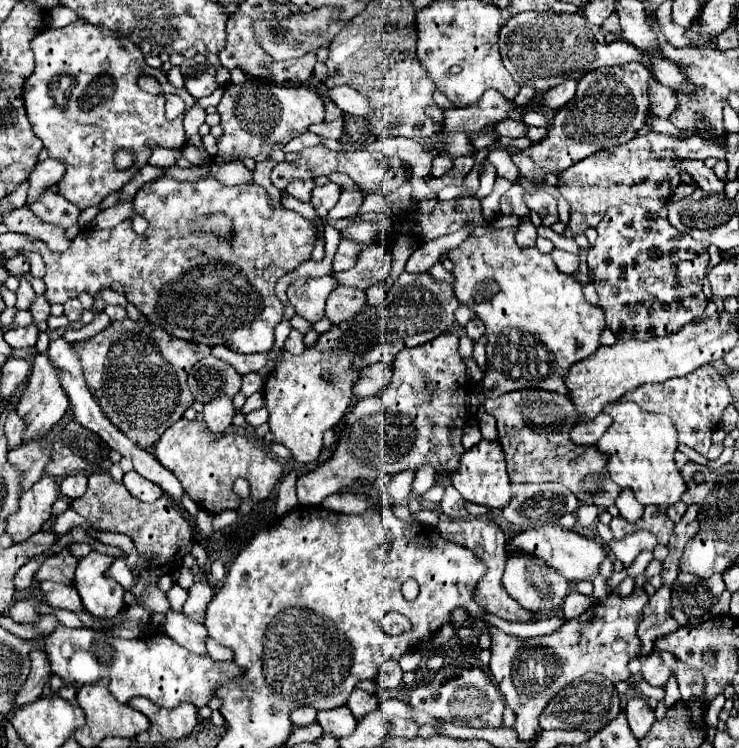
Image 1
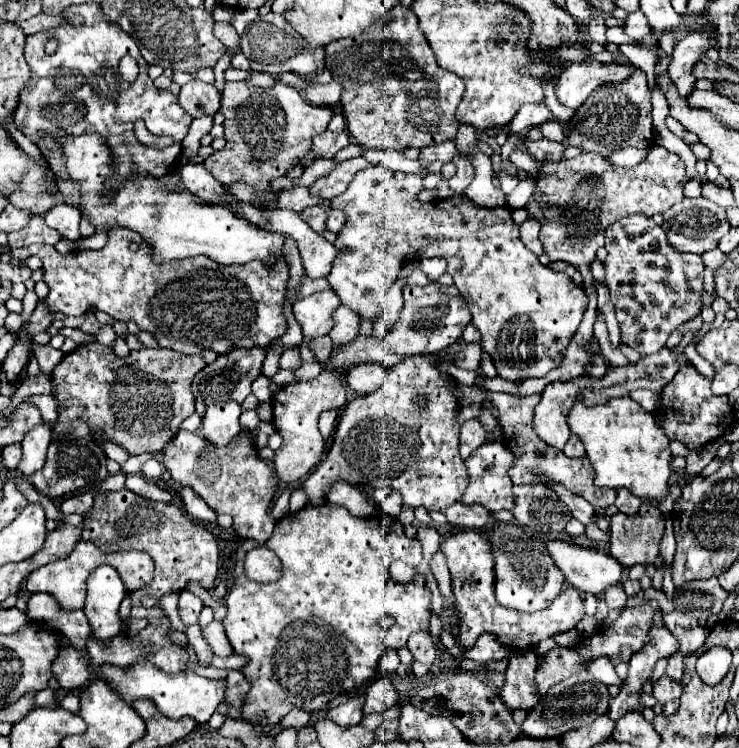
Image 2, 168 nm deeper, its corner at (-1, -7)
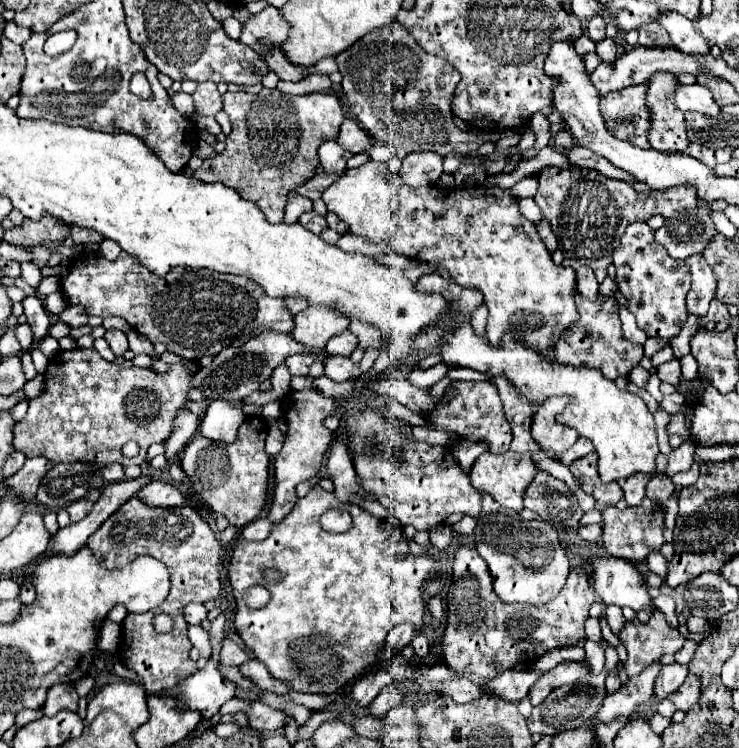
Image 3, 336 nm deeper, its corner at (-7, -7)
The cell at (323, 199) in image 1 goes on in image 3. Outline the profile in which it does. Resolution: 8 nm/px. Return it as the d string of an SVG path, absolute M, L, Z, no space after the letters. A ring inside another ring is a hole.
M315 210L311 212L305 212L301 218L299 218L299 224L303 224L307 230L311 230L313 234L321 234L321 230L327 228L327 222L323 216L319 216Z

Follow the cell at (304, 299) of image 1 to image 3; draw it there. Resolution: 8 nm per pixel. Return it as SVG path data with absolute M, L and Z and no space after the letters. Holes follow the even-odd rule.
M313 304L299 312L293 320L295 330L291 332L291 336L313 350L323 350L327 340L335 336L335 332L349 328L347 316L327 304Z

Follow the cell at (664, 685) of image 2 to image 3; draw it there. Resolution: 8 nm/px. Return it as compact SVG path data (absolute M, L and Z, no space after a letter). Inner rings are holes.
M693 676L693 684L683 684L677 692L669 694L669 700L675 704L675 708L687 712L697 702L699 692L701 692L701 682L697 676Z

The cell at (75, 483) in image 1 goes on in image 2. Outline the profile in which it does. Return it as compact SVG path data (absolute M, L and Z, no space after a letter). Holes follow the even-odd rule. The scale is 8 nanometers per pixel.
M85 492L85 494L77 494L77 496L71 496L67 500L63 500L61 504L61 512L63 514L87 514L89 508L93 506L93 492Z

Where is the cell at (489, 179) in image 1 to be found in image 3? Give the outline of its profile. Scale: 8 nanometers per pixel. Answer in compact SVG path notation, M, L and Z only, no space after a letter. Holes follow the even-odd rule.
M411 152L401 164L401 178L411 186L435 184L443 170L443 156L437 152Z

